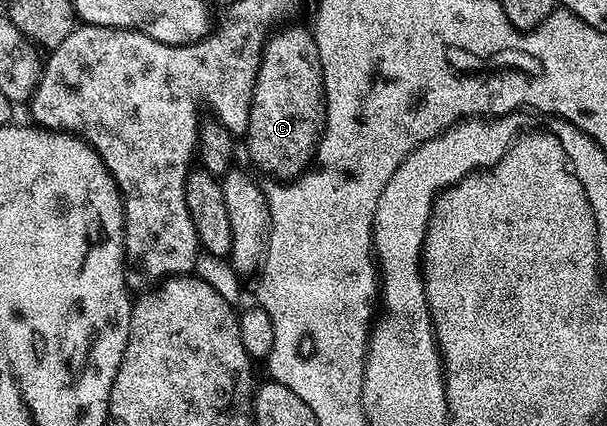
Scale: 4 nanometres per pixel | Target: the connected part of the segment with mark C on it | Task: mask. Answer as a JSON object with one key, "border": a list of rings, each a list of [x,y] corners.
{"border":[[[278,29],[266,40],[262,49],[262,64],[258,80],[250,98],[248,129],[244,136],[250,159],[262,171],[279,175],[279,180],[293,181],[311,166],[315,158],[318,141],[322,138],[326,117],[326,94],[322,92],[322,70],[316,41],[309,30],[282,31]]]}

